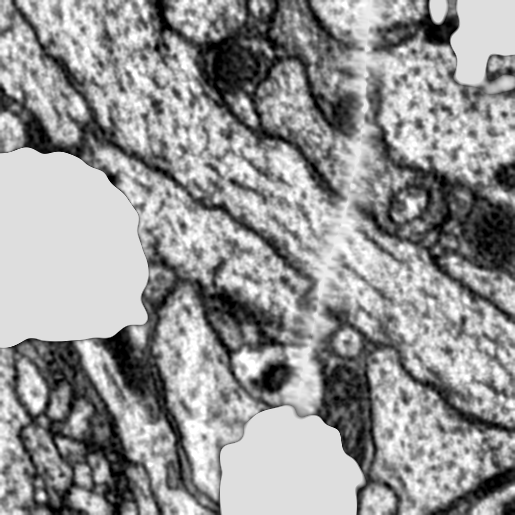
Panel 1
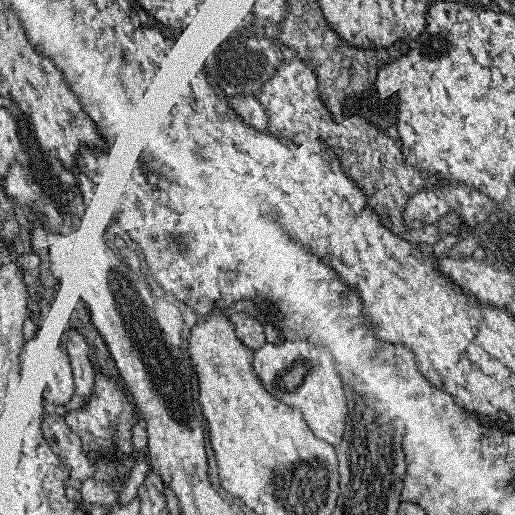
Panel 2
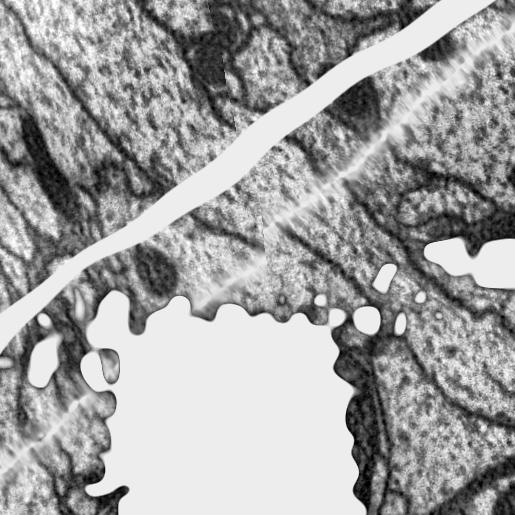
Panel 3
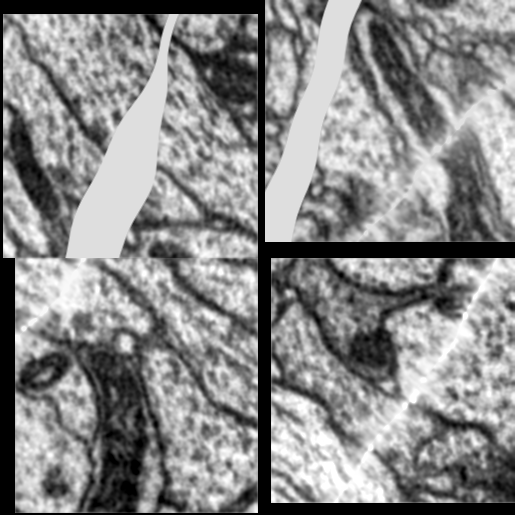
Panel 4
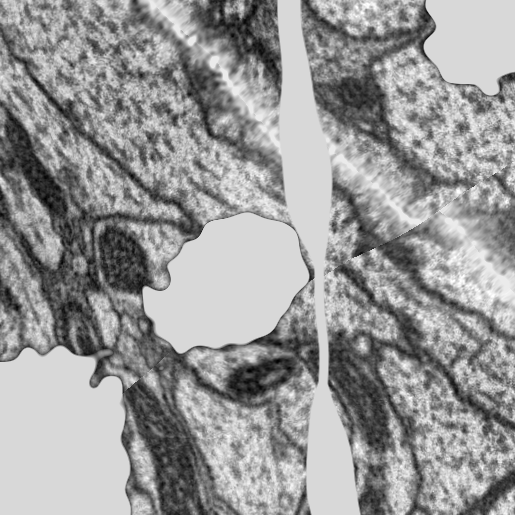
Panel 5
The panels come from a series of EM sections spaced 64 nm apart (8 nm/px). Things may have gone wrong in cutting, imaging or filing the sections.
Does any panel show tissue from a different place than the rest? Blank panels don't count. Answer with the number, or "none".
none

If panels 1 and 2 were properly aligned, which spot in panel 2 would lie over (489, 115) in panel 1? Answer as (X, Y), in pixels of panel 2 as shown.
(504, 118)

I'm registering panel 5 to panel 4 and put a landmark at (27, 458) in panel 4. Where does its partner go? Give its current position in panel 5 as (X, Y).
(247, 463)

